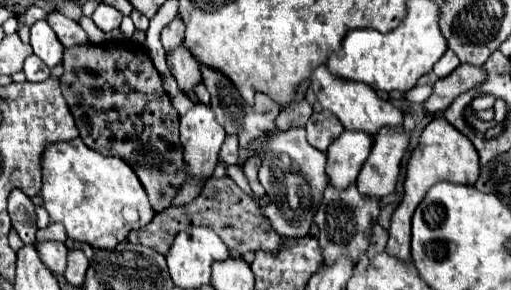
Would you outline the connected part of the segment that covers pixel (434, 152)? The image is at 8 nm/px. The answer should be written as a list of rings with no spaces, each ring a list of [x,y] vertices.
[[[435,117],[425,131],[421,133],[419,145],[415,147],[409,163],[407,163],[407,179],[405,179],[405,195],[403,201],[399,203],[397,211],[391,217],[391,229],[389,229],[389,243],[387,243],[387,253],[411,263],[411,215],[415,207],[421,203],[423,195],[429,191],[431,185],[439,181],[453,181],[461,185],[473,185],[479,177],[479,155],[473,147],[473,143],[451,123],[445,121],[445,117]]]

